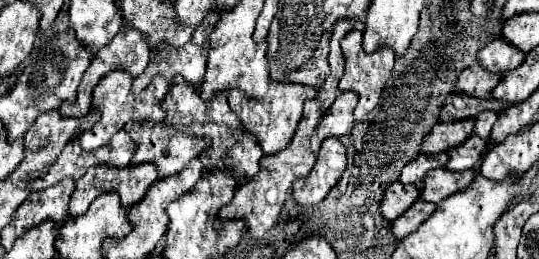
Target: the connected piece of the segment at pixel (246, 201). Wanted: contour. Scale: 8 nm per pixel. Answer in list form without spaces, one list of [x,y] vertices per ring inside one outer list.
[[[339,21],[335,25],[335,31],[331,33],[331,51],[329,51],[329,67],[331,67],[331,73],[327,77],[327,85],[317,91],[317,97],[315,99],[309,99],[303,105],[303,117],[301,117],[301,123],[299,123],[297,133],[291,139],[289,147],[283,149],[279,155],[263,157],[259,161],[259,167],[261,167],[259,169],[259,175],[255,175],[255,179],[251,179],[247,185],[243,185],[239,191],[235,191],[233,201],[227,203],[219,211],[219,217],[225,219],[225,221],[231,221],[231,219],[245,221],[247,235],[251,239],[255,239],[255,241],[259,241],[267,231],[271,231],[277,225],[277,219],[279,219],[281,209],[283,209],[283,203],[285,203],[285,199],[287,199],[287,195],[291,191],[291,183],[295,179],[307,179],[307,173],[311,173],[311,167],[315,165],[315,153],[309,149],[309,139],[315,133],[315,127],[319,125],[319,119],[323,119],[323,111],[327,111],[327,107],[331,107],[331,103],[335,101],[337,81],[343,75],[343,53],[341,53],[339,41],[351,29],[353,29],[353,23],[351,21]]]

